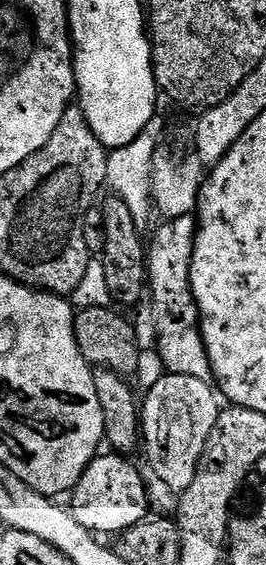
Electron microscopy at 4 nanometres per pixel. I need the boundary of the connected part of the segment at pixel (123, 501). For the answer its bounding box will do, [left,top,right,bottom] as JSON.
[68,453,147,537]

